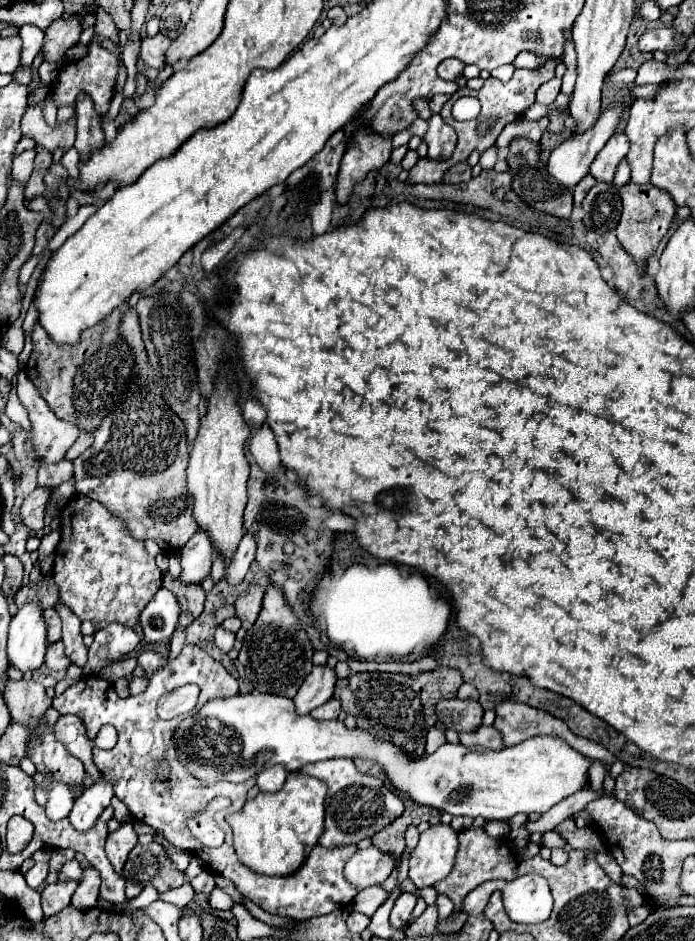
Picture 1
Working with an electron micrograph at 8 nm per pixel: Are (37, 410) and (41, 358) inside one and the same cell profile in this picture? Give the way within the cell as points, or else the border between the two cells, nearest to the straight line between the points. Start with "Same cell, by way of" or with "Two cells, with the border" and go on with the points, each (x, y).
Two cells, with the border (25, 370), (28, 379), (32, 381), (40, 397), (50, 408), (50, 411), (58, 419), (68, 421), (72, 425), (76, 424), (76, 427), (81, 432)

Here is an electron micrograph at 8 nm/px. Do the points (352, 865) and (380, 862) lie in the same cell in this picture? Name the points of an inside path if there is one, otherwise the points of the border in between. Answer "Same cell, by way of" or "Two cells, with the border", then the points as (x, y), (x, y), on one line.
Same cell, by way of (367, 879)

